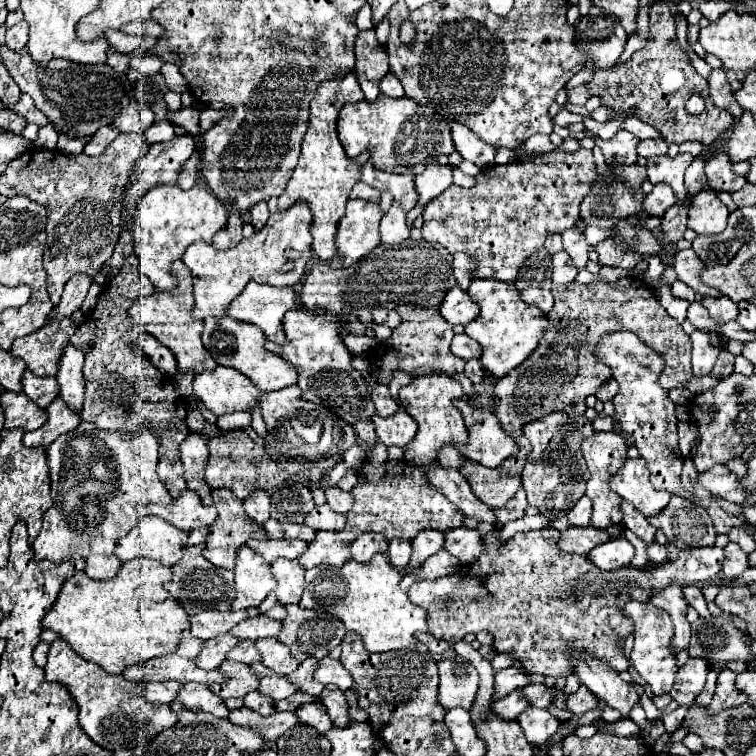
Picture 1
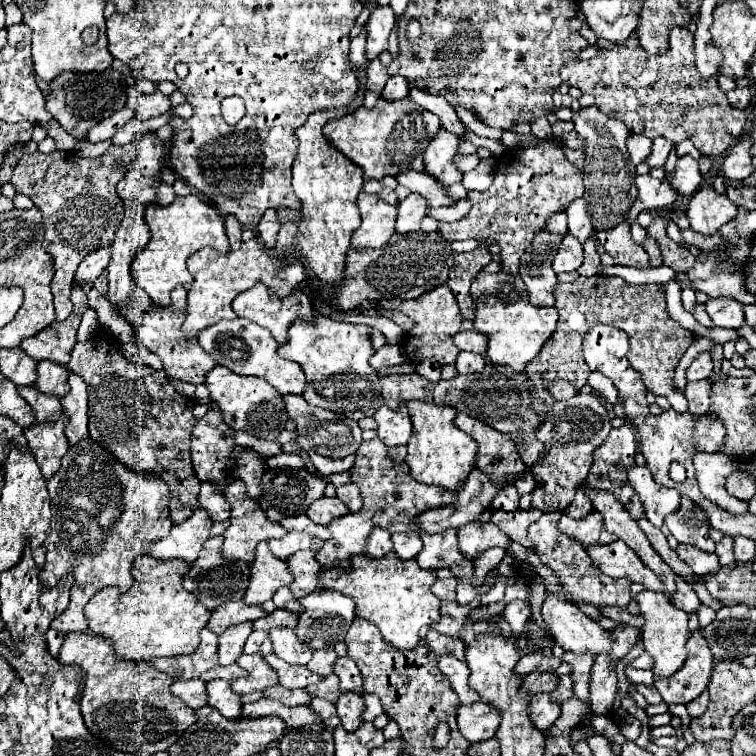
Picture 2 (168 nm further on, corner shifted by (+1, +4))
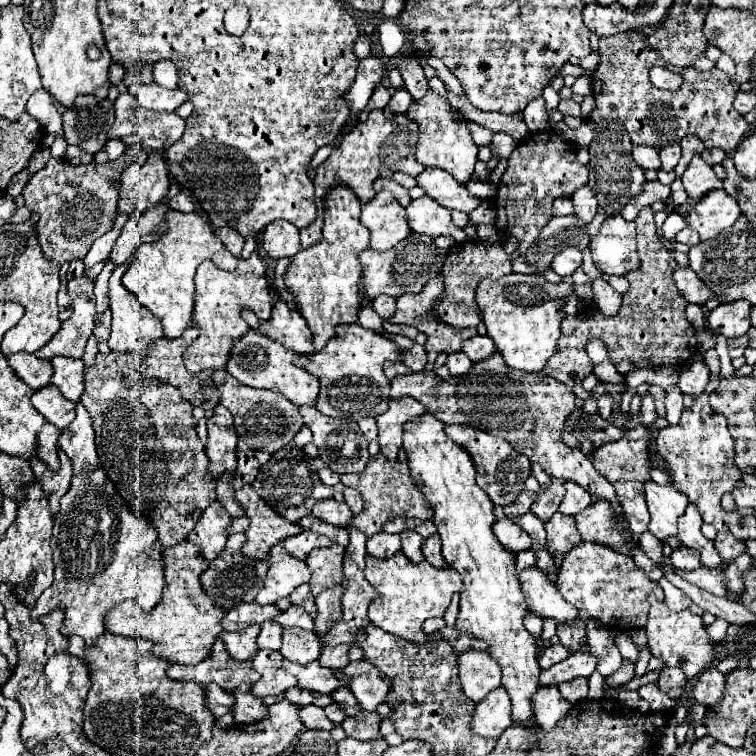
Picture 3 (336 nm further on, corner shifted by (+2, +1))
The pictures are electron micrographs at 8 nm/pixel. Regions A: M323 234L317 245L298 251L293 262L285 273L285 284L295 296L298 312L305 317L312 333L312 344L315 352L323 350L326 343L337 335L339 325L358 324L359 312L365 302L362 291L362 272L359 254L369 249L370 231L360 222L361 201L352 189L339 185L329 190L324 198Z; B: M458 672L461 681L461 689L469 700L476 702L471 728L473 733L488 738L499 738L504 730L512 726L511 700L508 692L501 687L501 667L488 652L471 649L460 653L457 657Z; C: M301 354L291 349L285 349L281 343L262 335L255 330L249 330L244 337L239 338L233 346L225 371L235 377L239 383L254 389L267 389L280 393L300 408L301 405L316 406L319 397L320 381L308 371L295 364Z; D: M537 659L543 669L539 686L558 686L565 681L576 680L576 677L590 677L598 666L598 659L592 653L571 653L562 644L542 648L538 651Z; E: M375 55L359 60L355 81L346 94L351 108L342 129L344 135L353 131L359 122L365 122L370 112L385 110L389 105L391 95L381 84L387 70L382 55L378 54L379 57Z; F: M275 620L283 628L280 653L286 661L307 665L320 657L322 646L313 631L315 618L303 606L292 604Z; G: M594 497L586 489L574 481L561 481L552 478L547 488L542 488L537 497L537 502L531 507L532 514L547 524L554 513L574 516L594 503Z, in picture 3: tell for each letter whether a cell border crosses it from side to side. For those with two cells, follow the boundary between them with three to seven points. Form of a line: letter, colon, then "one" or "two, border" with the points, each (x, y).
A: one
B: two, border (500, 686), (494, 688), (482, 700), (476, 703)
C: one
D: two, border (571, 654), (564, 660), (556, 662), (543, 670)
E: two, border (380, 84), (373, 90), (367, 103), (359, 113), (359, 121)
F: two, border (283, 628), (295, 626), (312, 630)
G: two, border (563, 481), (564, 493), (557, 508), (558, 511)

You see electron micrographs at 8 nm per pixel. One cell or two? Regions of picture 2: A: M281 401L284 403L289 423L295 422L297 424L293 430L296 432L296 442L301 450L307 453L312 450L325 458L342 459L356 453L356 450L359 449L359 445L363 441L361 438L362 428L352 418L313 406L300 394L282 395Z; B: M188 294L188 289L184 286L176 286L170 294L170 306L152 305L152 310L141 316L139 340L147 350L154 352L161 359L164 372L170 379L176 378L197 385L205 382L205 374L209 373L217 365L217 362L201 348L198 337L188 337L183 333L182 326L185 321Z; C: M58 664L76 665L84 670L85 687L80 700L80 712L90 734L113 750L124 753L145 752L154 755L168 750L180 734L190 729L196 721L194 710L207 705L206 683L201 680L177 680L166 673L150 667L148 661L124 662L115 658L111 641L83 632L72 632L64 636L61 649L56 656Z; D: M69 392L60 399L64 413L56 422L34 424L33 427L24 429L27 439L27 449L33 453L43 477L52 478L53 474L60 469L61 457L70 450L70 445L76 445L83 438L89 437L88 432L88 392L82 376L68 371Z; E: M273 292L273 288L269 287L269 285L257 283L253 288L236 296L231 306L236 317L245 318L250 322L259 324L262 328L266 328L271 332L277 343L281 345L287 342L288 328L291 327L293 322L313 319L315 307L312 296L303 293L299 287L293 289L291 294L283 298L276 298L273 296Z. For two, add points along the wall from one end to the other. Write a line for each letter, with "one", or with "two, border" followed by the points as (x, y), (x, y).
A: one
B: one
C: two, border (173, 682), (169, 685), (169, 689), (193, 711)
D: two, border (65, 413), (67, 423), (64, 428), (64, 435), (69, 445)
E: one

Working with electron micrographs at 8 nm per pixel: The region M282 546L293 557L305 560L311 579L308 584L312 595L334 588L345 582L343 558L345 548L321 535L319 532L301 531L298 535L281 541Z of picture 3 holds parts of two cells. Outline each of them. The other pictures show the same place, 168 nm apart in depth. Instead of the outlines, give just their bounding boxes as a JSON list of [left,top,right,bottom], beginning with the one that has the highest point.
[[281,530,333,560],[305,543,345,596]]

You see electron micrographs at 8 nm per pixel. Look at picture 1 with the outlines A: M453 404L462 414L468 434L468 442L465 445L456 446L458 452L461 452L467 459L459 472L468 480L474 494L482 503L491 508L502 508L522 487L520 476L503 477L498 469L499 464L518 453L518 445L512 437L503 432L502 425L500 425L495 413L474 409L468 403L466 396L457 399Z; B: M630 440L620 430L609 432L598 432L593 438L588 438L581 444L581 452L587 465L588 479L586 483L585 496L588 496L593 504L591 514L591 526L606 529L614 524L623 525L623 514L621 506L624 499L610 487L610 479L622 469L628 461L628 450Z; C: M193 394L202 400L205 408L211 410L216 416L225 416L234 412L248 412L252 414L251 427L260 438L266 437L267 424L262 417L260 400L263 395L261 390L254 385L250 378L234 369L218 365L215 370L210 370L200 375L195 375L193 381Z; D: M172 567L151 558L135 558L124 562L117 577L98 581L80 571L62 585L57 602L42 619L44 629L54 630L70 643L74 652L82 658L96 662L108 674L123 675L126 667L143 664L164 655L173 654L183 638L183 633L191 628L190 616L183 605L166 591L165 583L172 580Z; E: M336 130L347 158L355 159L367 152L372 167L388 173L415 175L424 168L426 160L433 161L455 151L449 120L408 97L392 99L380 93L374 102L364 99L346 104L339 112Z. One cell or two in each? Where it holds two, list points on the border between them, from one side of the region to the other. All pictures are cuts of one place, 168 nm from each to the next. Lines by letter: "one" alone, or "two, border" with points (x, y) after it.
A: two, border (467, 459), (482, 465), (497, 469)
B: one
C: one
D: one
E: one

